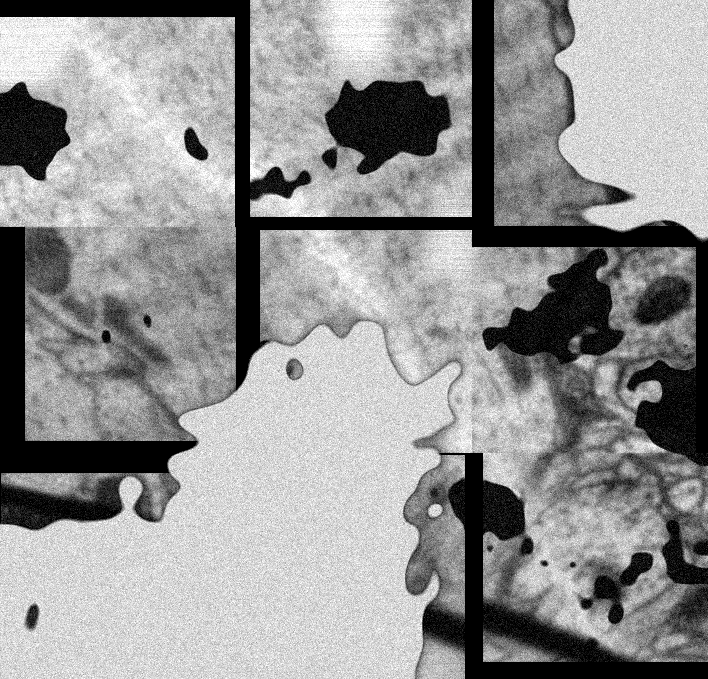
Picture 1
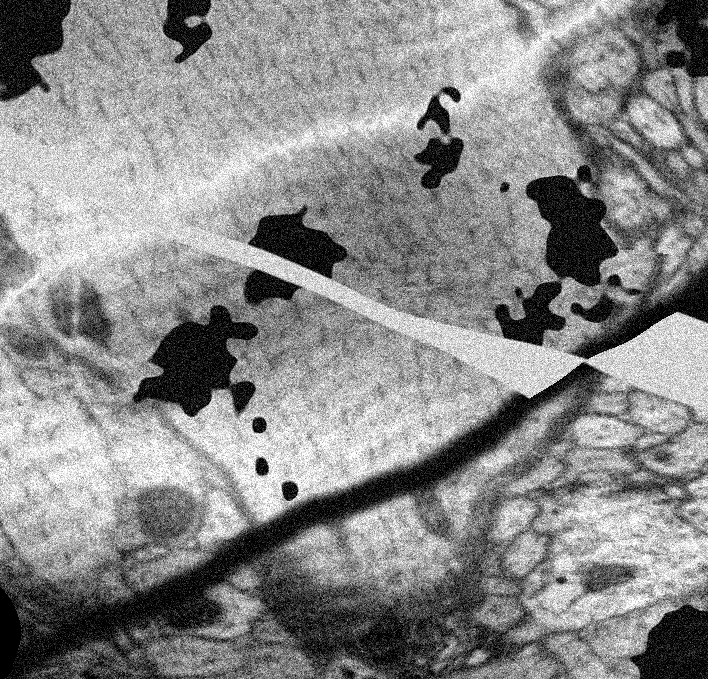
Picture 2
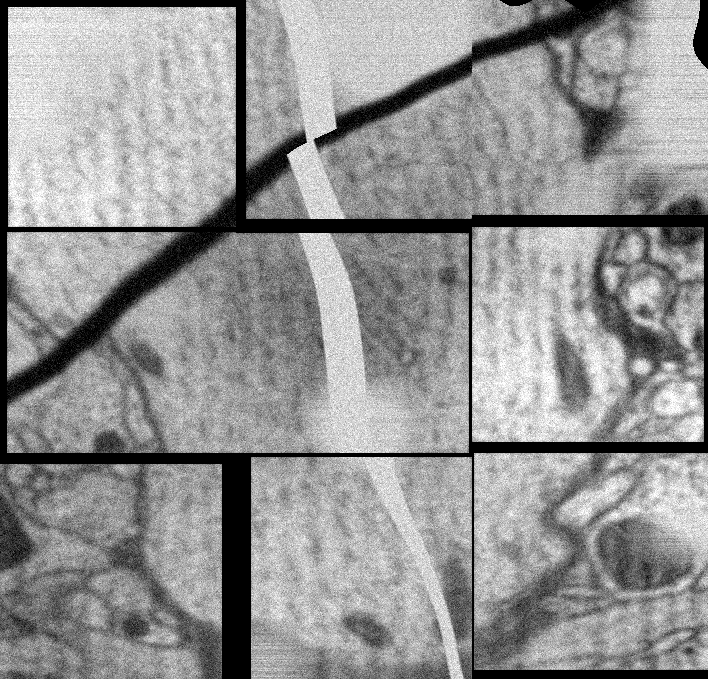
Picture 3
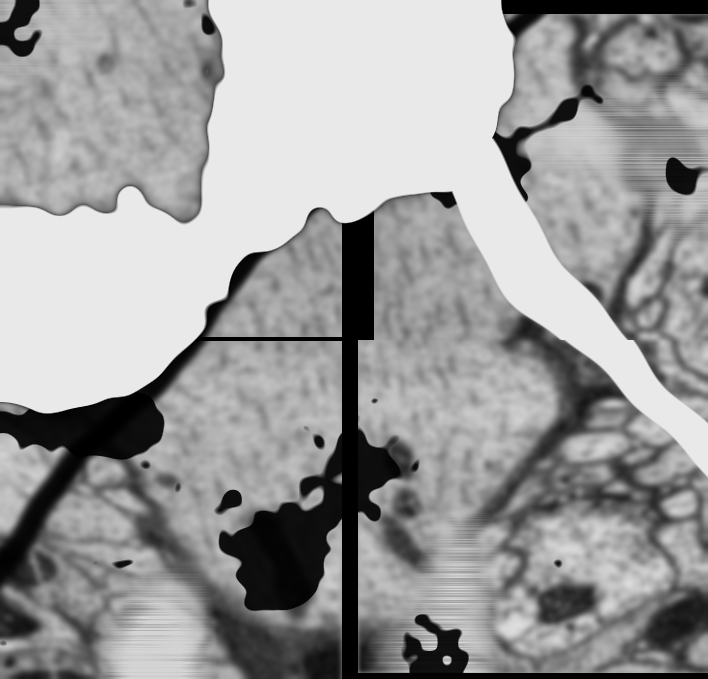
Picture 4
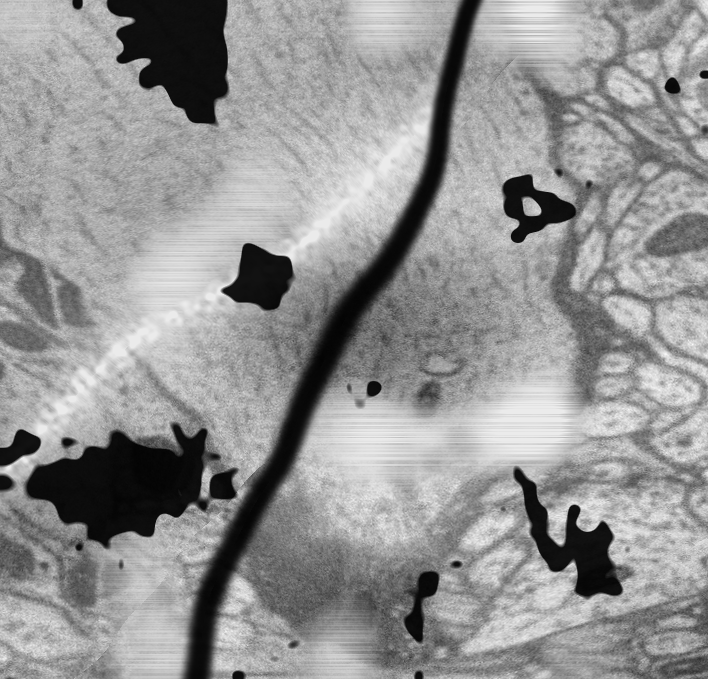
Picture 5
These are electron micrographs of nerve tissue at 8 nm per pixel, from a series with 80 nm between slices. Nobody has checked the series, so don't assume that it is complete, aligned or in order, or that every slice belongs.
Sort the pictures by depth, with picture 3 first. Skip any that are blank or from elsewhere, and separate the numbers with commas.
3, 1, 4, 2, 5

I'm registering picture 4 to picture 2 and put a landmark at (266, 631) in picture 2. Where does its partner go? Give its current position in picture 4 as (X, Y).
(219, 655)

